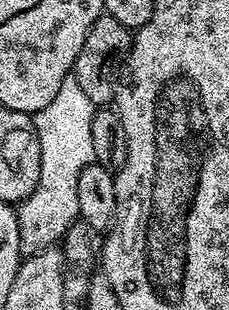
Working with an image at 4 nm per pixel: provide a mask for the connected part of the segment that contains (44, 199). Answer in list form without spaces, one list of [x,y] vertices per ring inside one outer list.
[[[70,74],[65,77],[63,86],[59,86],[55,98],[43,106],[43,110],[32,113],[33,125],[39,134],[39,186],[35,186],[28,198],[16,205],[19,218],[19,238],[21,239],[22,253],[32,254],[42,252],[43,249],[56,245],[62,239],[68,228],[79,220],[79,174],[89,164],[94,163],[91,150],[91,118],[95,106],[87,94],[79,87],[79,82]]]

